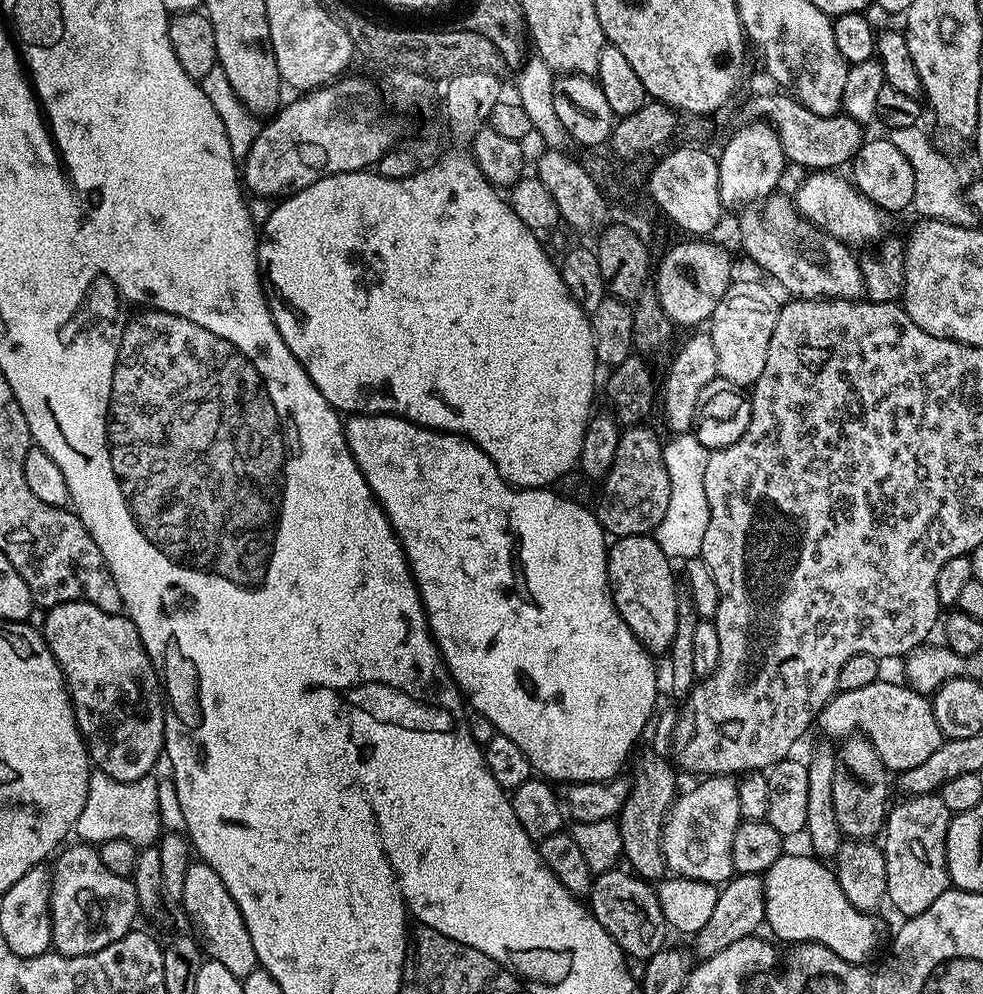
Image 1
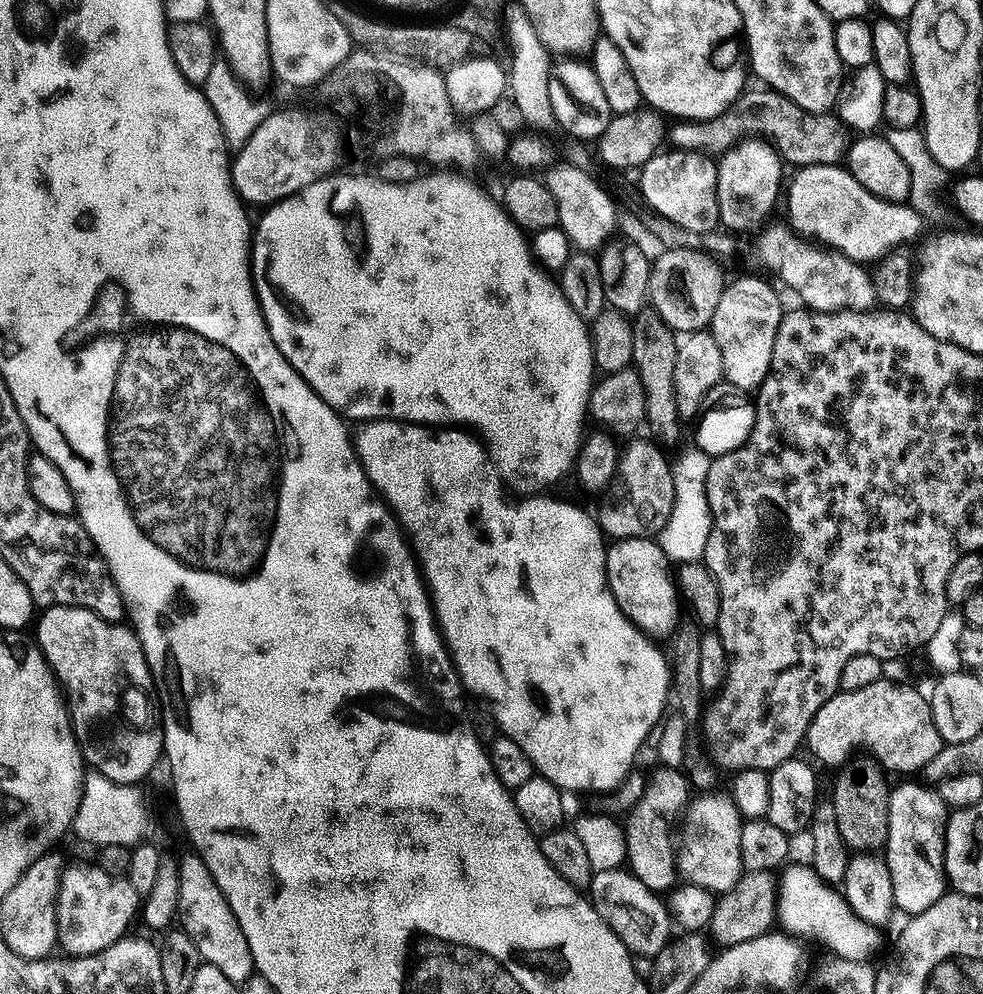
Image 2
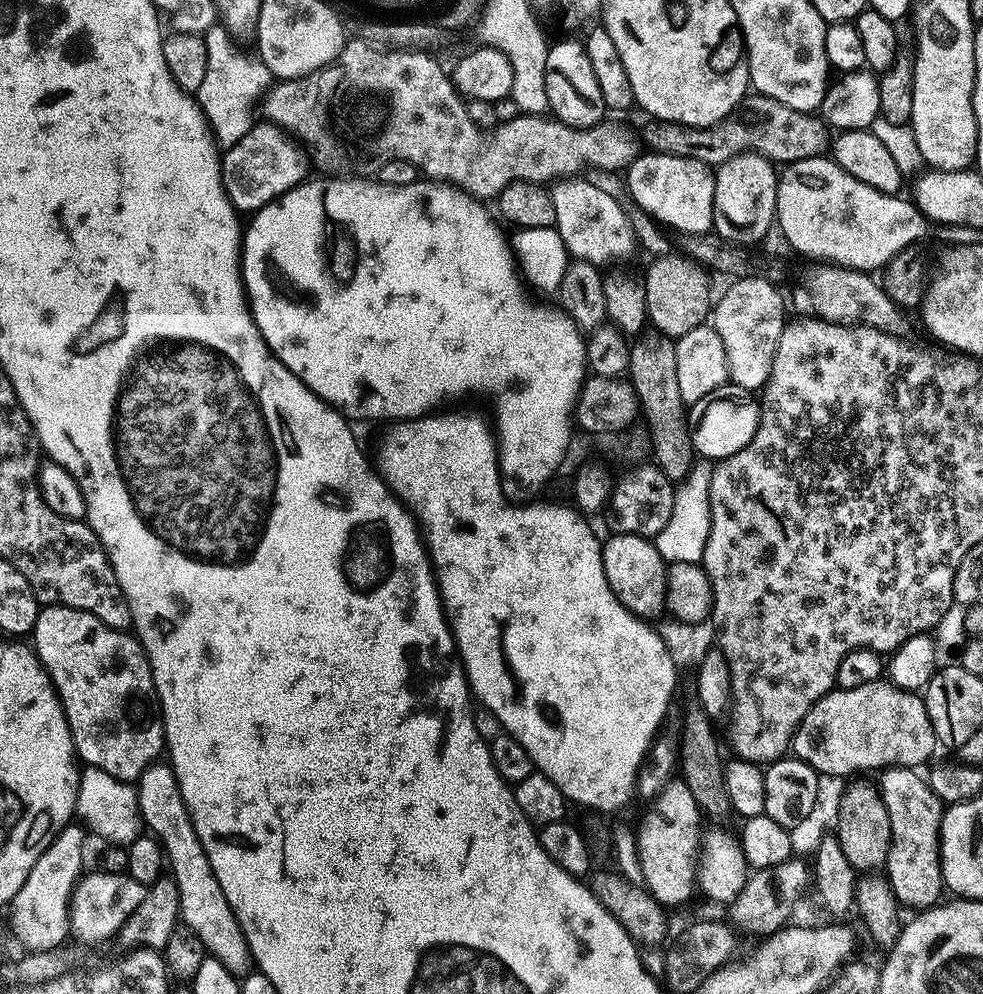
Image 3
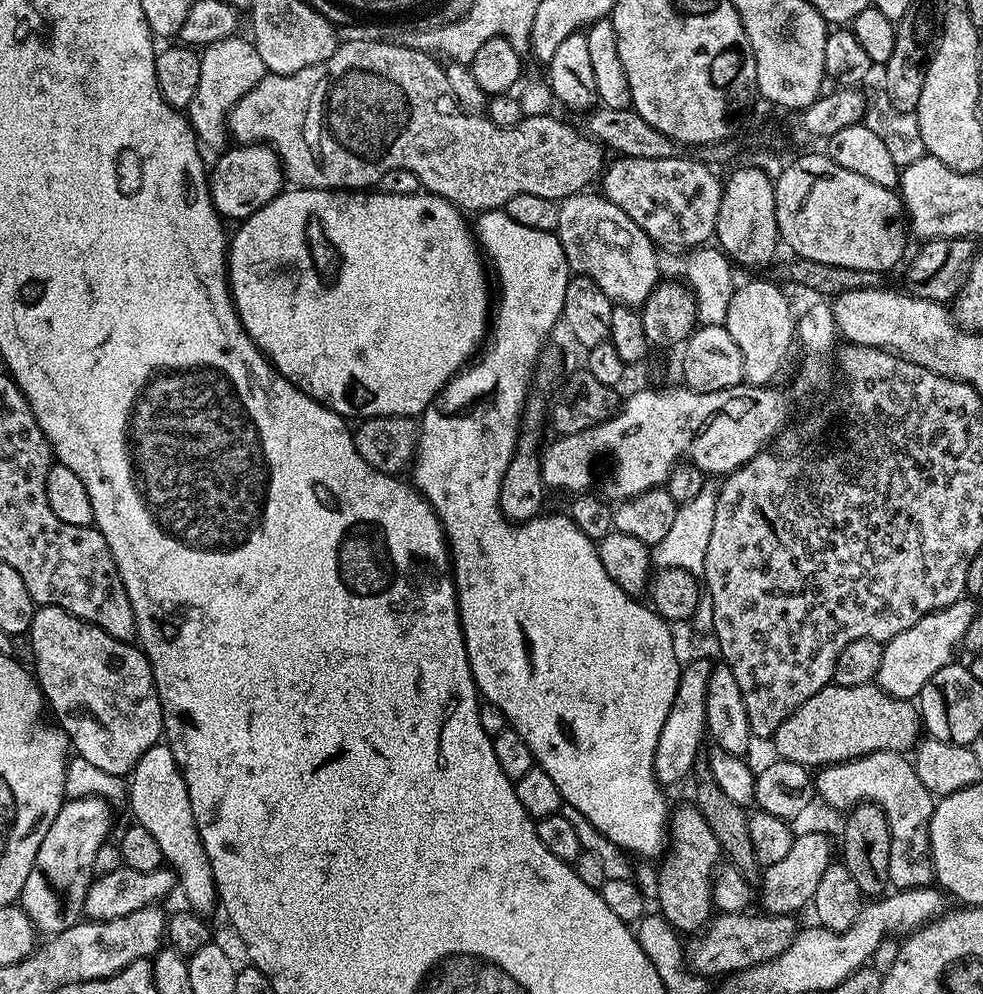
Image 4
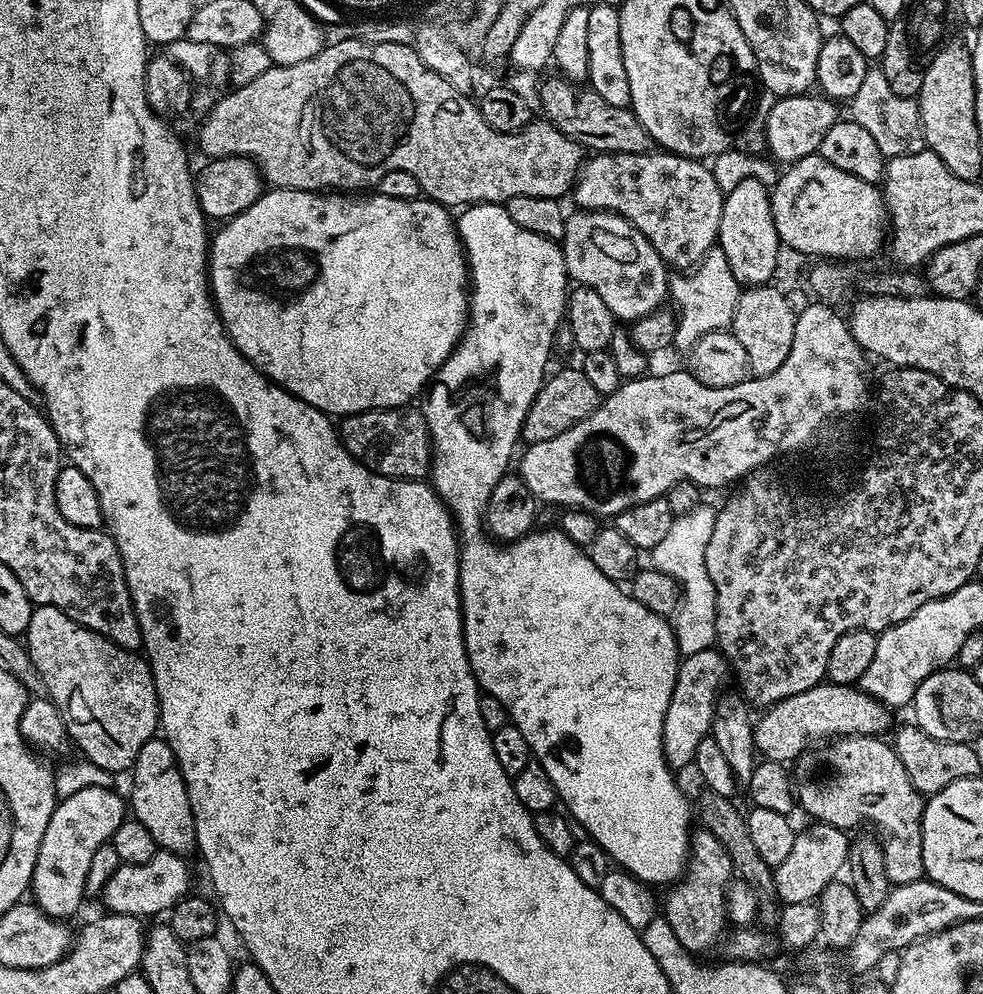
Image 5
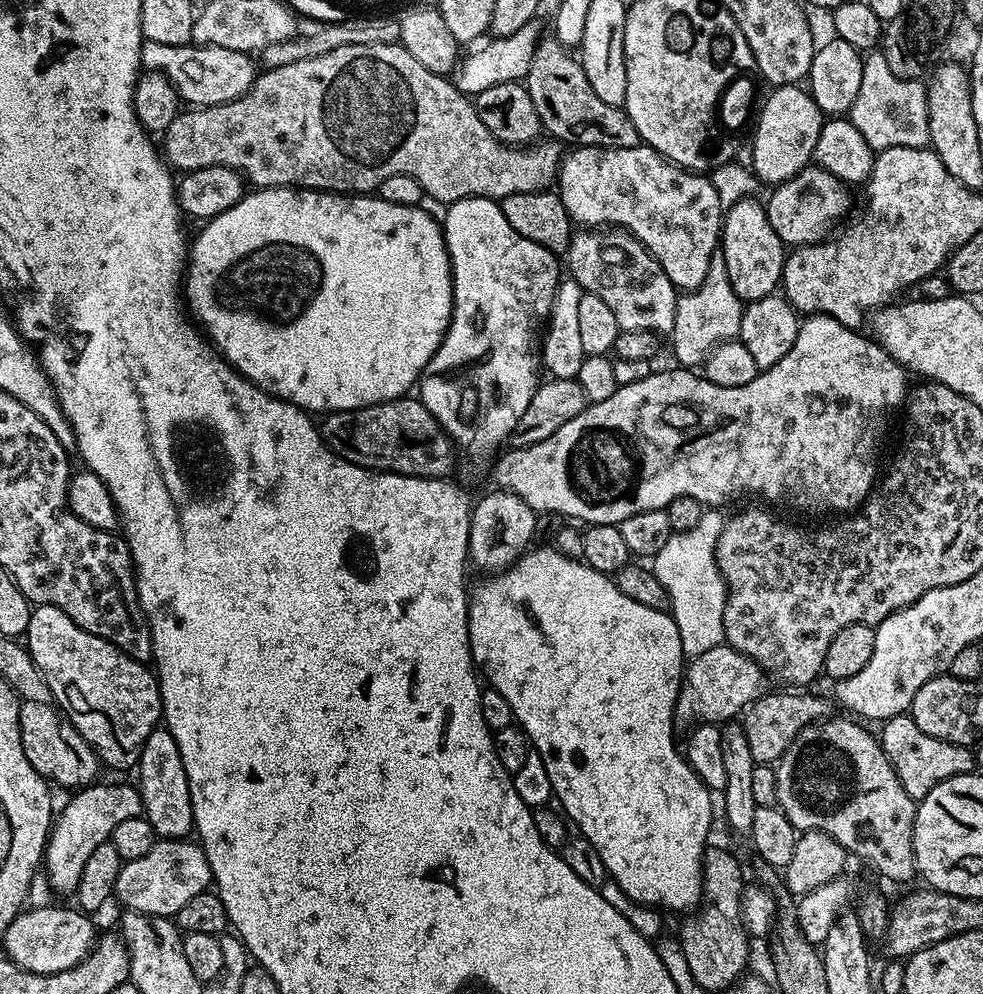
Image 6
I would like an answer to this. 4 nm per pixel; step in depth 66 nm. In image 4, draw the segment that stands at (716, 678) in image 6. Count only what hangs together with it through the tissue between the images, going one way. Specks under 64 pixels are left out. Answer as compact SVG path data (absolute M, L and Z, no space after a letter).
M697 658L692 663L683 665L674 702L670 706L670 712L666 714L666 720L662 722L661 733L658 734L658 746L654 754L654 774L662 786L676 784L679 780L686 779L692 772L696 750L700 743L705 743L707 686L712 670L713 665L707 664L704 658Z

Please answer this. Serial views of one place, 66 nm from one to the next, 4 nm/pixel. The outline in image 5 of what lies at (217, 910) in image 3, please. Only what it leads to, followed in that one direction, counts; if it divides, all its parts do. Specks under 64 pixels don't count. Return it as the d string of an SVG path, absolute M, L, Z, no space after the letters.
M163 737L149 739L138 752L138 758L130 769L132 788L130 794L130 812L146 830L150 830L157 849L165 852L188 854L196 848L196 827L194 814L190 810L190 798L186 793L185 780L177 765L177 759Z

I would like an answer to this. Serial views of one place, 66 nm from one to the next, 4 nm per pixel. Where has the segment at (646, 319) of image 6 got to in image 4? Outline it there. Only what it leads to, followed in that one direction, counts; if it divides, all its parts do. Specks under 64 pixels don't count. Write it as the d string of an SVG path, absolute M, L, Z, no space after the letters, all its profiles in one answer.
M585 190L575 192L572 196L559 201L556 209L555 234L562 242L562 250L566 254L569 269L577 276L585 276L611 298L613 305L643 305L644 300L655 290L661 279L656 261L657 247L642 229L626 215L614 202L610 202L599 191Z

